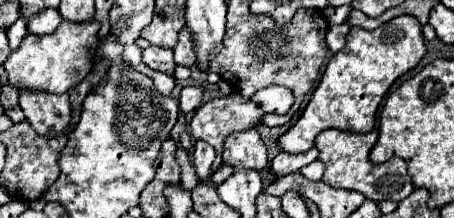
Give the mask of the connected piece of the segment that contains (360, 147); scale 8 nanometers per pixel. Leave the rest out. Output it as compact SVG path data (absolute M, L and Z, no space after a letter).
M323 130L317 140L315 148L319 150L319 160L325 164L323 182L333 188L345 188L361 192L365 198L381 202L381 200L395 200L401 202L407 198L415 186L411 182L411 176L407 172L407 164L401 158L391 158L383 164L373 164L369 160L369 152L375 146L379 138L379 132L373 130L369 134L351 134L343 130Z

